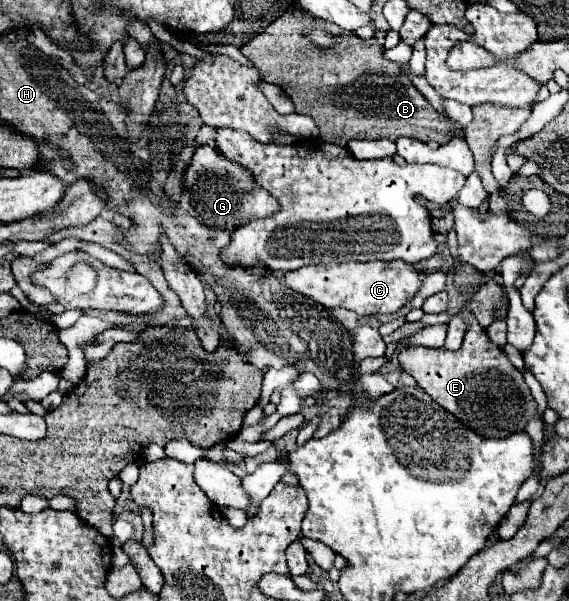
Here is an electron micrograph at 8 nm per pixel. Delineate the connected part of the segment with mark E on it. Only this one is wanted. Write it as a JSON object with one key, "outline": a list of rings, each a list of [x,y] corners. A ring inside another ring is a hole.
{"outline":[[[463,301],[459,309],[467,325],[461,349],[449,351],[445,347],[433,349],[409,345],[399,353],[399,363],[433,401],[453,413],[465,427],[481,437],[505,439],[513,433],[525,431],[529,421],[537,417],[537,403],[525,385],[523,373],[513,367],[501,347],[489,341],[485,329],[479,325],[467,303],[469,301]]]}

